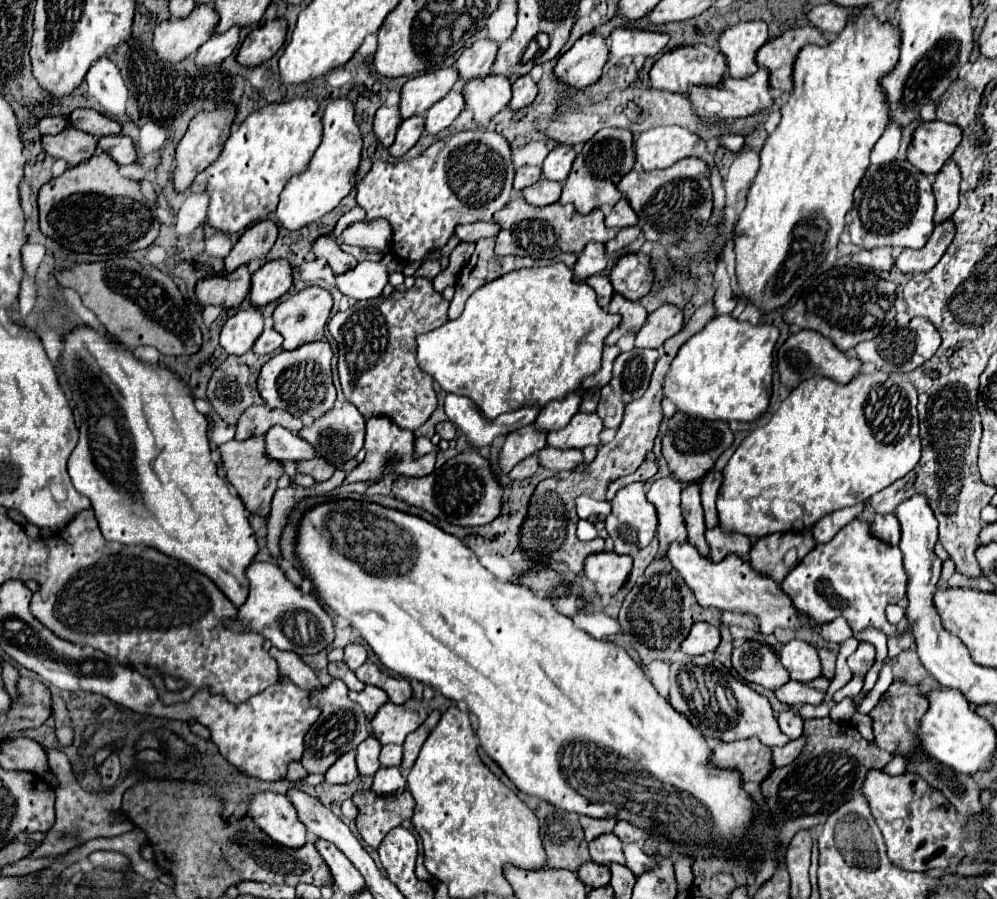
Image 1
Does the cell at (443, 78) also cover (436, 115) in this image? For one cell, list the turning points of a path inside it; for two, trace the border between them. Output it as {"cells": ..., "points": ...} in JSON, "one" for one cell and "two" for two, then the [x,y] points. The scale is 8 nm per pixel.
{"cells":"two","points":[[424,115],[434,103],[444,99],[453,89],[453,86],[459,82]]}

